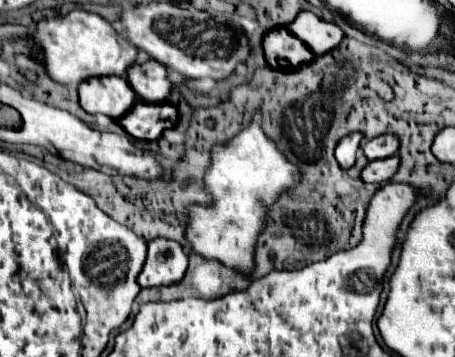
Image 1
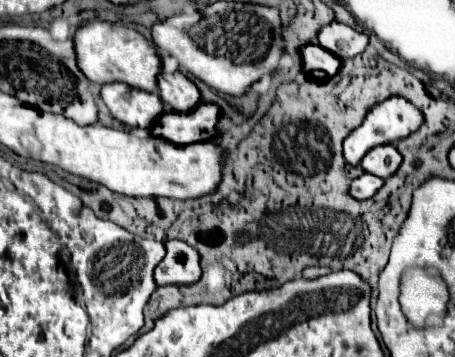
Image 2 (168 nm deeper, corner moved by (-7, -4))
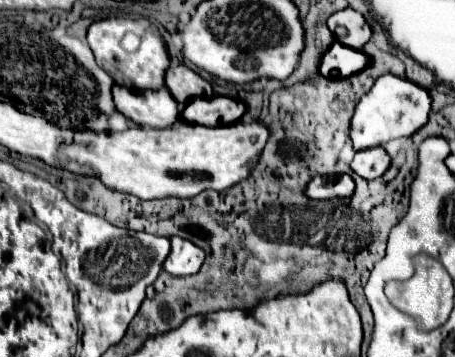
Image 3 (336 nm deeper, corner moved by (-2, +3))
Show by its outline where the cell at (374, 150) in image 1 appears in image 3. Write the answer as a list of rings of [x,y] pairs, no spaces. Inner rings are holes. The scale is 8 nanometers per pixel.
[[[373,147],[373,149],[357,151],[351,161],[351,169],[363,179],[377,179],[387,171],[389,163],[391,157],[387,155],[387,151],[381,147]]]

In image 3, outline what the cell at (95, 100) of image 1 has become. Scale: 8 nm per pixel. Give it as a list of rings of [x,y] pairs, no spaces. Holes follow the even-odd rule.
[[[115,85],[113,99],[117,111],[137,125],[163,129],[179,121],[179,103],[173,99],[169,89],[139,91]]]

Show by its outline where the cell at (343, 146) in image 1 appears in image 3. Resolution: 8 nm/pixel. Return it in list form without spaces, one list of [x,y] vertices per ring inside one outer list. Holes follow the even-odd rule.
[[[381,75],[371,93],[363,95],[353,121],[351,121],[351,141],[353,147],[359,149],[371,149],[371,147],[381,147],[391,139],[399,139],[399,137],[407,137],[413,135],[417,129],[421,129],[427,123],[431,111],[431,95],[425,87],[405,79],[405,77],[397,77],[397,75]]]

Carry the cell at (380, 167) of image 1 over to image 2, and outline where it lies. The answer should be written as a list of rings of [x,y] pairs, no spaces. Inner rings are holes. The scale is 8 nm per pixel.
[[[362,174],[360,178],[352,180],[350,184],[350,192],[354,198],[358,200],[364,200],[364,198],[372,198],[380,186],[384,186],[384,180],[378,178],[378,176],[370,176],[370,174]]]

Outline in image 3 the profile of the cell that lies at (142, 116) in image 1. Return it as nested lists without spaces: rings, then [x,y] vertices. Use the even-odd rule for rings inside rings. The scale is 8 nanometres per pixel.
[[[217,95],[213,99],[193,99],[183,109],[183,119],[187,123],[215,127],[215,125],[229,125],[239,121],[245,111],[247,105],[243,101]]]

